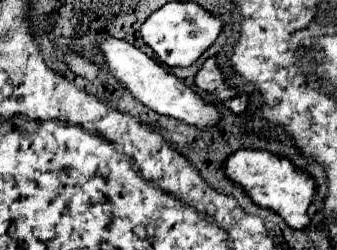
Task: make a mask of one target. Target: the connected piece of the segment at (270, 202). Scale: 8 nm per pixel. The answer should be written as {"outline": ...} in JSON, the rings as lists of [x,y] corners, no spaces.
{"outline":[[[237,150],[225,160],[223,172],[231,182],[243,188],[243,192],[253,200],[253,204],[257,204],[259,208],[273,210],[285,220],[289,228],[303,230],[309,224],[307,208],[315,194],[315,182],[313,178],[297,170],[287,158],[261,150]]]}

